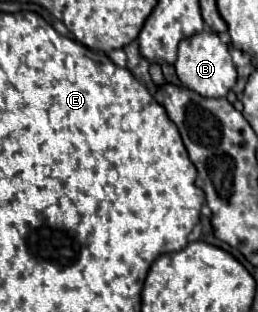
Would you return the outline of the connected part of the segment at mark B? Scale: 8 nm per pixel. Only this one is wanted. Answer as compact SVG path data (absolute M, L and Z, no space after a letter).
M201 31L195 33L179 43L179 55L175 61L175 71L179 81L193 89L195 93L203 97L225 97L227 91L235 85L237 81L237 69L231 61L229 47L221 43L219 35L215 31Z

